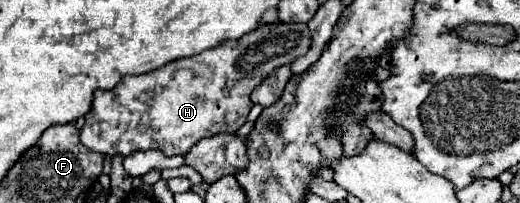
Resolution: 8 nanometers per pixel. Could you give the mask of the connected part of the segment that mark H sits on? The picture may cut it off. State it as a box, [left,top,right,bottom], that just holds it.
[81,23,311,157]

